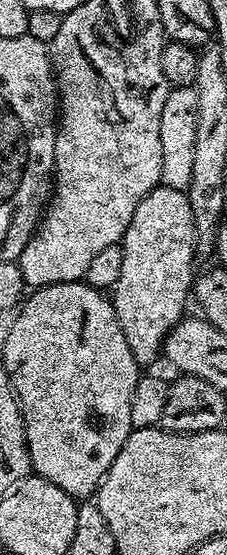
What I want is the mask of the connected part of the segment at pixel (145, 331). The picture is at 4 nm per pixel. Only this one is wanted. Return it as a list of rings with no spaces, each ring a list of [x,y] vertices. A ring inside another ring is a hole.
[[[165,185],[153,187],[148,197],[136,205],[136,213],[132,213],[132,221],[128,221],[128,229],[122,235],[120,246],[124,253],[124,265],[120,265],[120,277],[112,288],[114,312],[120,321],[120,329],[124,329],[132,357],[136,357],[139,365],[154,363],[163,354],[168,333],[187,314],[186,299],[188,303],[192,295],[196,274],[196,267],[193,267],[196,260],[196,232],[189,194]]]

